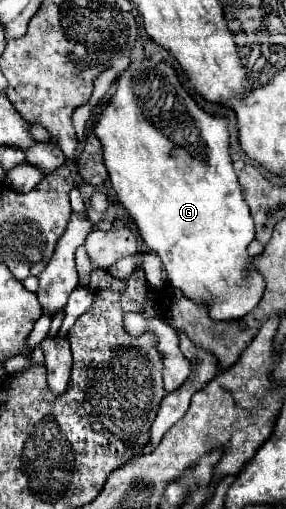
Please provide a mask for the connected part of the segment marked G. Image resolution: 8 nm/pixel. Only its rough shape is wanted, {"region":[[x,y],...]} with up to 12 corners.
{"region":[[165,62],[95,134],[167,282],[221,322],[265,280],[229,158]]}

